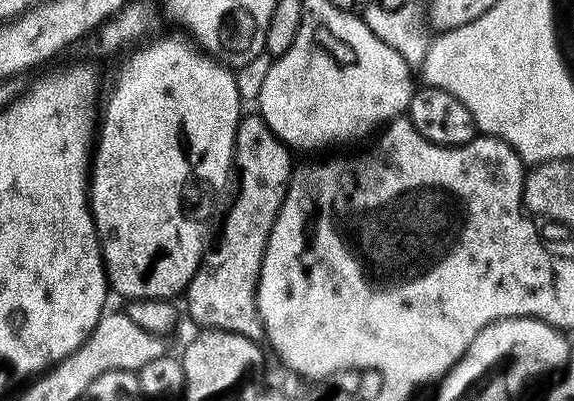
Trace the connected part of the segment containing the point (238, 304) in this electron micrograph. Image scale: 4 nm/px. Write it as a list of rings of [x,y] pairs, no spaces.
[[[259,112],[245,113],[241,117],[232,153],[234,174],[238,179],[234,186],[236,199],[228,211],[223,211],[224,223],[220,226],[216,250],[209,249],[200,259],[182,295],[183,301],[188,301],[188,314],[196,328],[234,332],[257,344],[265,341],[256,307],[256,285],[274,220],[292,180],[294,161],[288,154],[292,155],[289,147],[267,126]]]

